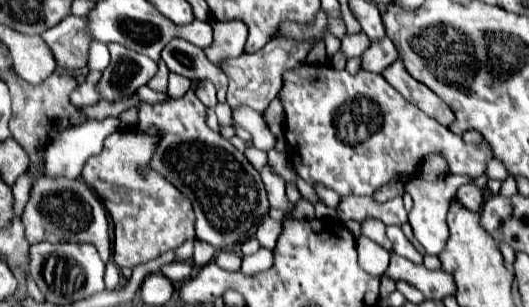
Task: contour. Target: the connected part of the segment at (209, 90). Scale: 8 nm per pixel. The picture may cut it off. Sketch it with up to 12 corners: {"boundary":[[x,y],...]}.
{"boundary":[[203,81],[197,97],[205,107],[215,107],[215,87]]}

